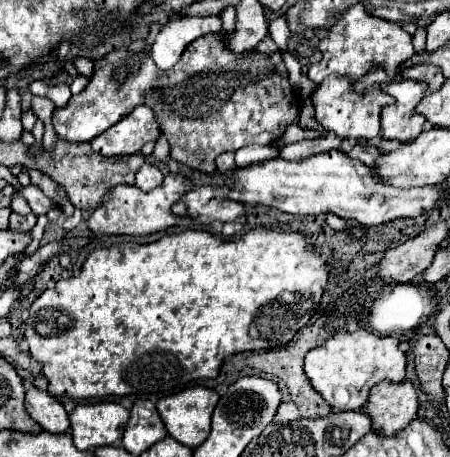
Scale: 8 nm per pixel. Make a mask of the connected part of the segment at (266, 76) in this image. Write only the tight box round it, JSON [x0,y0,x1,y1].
[52,33,300,175]

